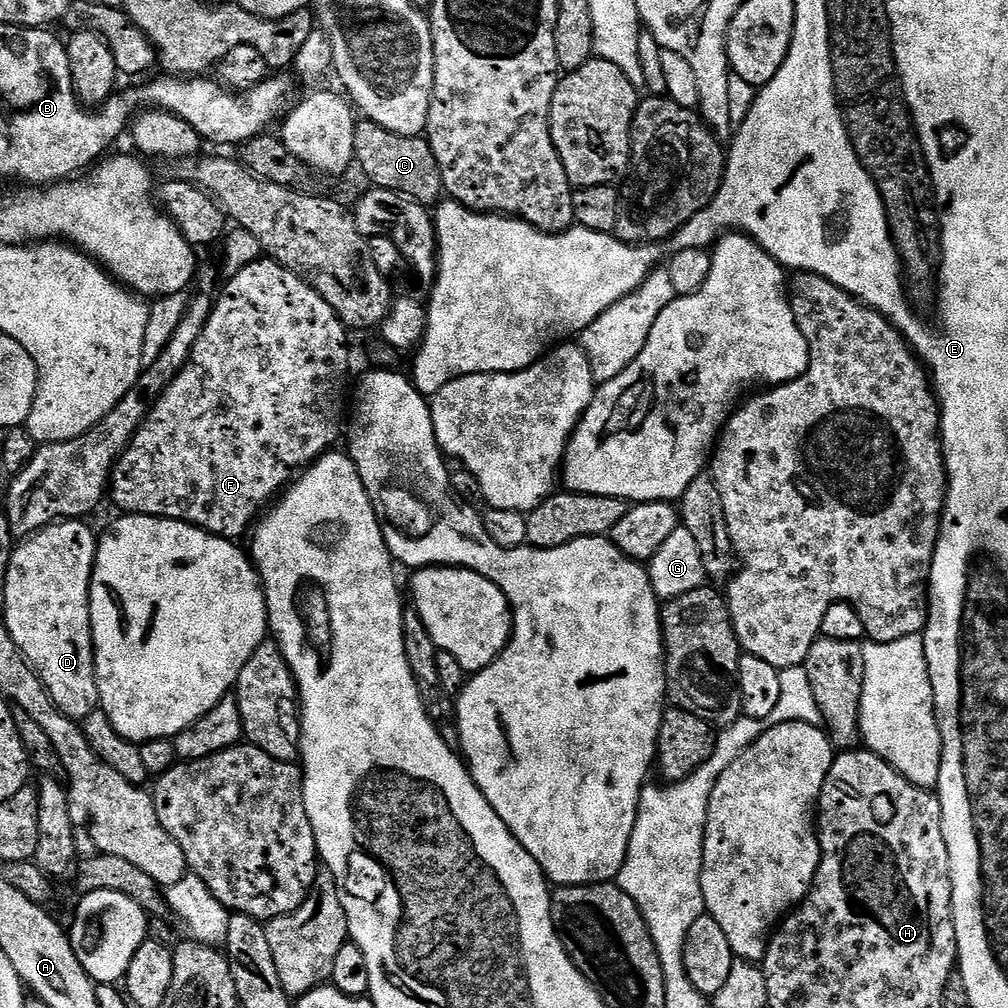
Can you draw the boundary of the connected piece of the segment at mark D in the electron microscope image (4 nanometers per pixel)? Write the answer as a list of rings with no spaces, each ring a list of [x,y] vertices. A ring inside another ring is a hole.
[[[77,518],[50,524],[48,527],[43,528],[41,532],[36,532],[13,547],[10,566],[6,574],[6,606],[2,610],[2,616],[4,616],[4,620],[2,620],[3,627],[8,629],[10,638],[16,644],[16,649],[24,655],[24,659],[27,660],[29,666],[36,671],[36,677],[43,682],[45,690],[48,691],[50,698],[54,702],[54,706],[58,706],[58,710],[64,716],[69,716],[71,720],[77,722],[83,722],[86,718],[86,714],[90,714],[94,711],[100,702],[98,682],[96,681],[96,652],[92,649],[92,611],[90,610],[92,567],[96,561],[98,536],[97,533],[92,533],[84,523],[85,521],[83,519]]]

